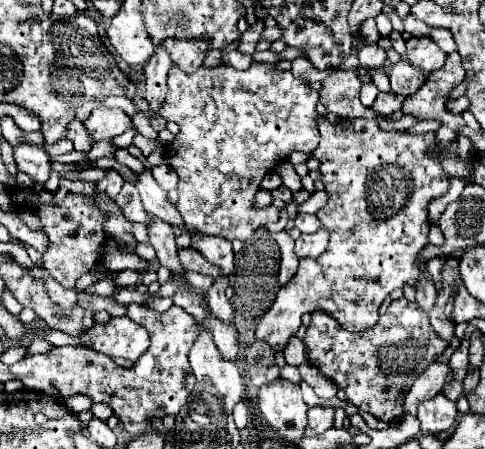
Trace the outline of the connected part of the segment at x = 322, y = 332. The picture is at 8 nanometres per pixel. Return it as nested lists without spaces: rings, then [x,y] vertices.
[[[393,300],[389,310],[379,322],[361,334],[343,330],[329,314],[315,310],[307,334],[303,338],[309,362],[319,368],[323,376],[345,390],[351,404],[363,412],[371,412],[383,422],[399,420],[405,416],[405,396],[411,384],[425,372],[427,366],[437,362],[449,346],[441,340],[429,324],[429,316],[409,300]]]

